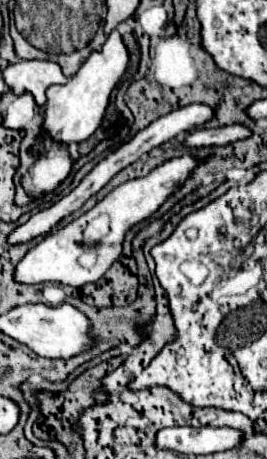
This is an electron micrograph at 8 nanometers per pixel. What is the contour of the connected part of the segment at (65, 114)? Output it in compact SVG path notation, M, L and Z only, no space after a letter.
M113 30L101 52L93 52L83 66L79 68L79 72L69 78L67 84L63 86L51 86L47 90L47 104L45 104L45 122L43 122L43 132L53 140L59 142L63 146L69 144L79 144L83 140L87 140L97 126L101 124L107 104L109 104L109 96L111 90L115 88L115 84L119 82L119 78L123 76L125 68L127 68L127 48L119 36L117 30Z

